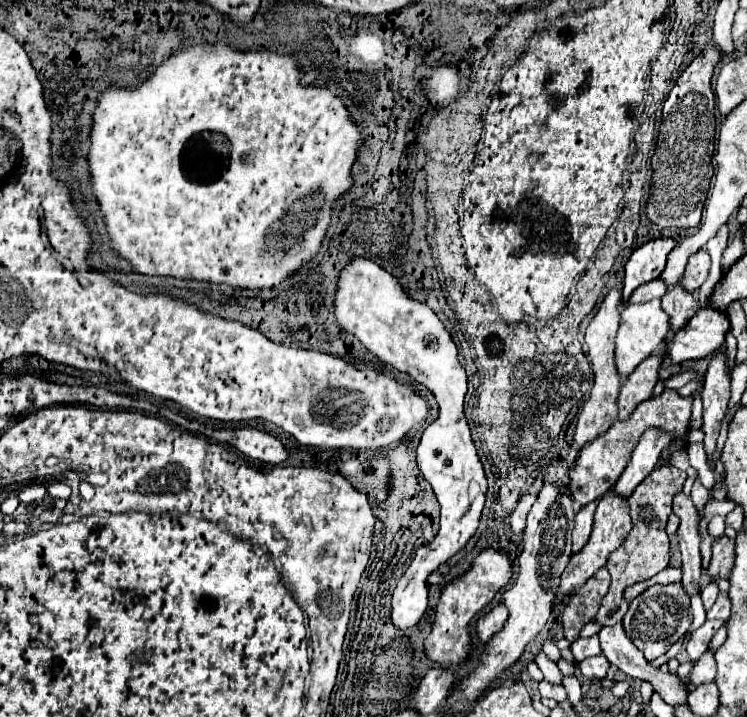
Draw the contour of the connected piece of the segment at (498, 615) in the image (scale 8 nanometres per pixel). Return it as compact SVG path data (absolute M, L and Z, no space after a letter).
M498 604L492 612L488 612L486 616L482 616L476 624L476 632L478 632L478 638L482 642L488 642L494 634L498 634L498 630L502 630L502 626L506 624L506 618L508 618L508 610L506 606Z

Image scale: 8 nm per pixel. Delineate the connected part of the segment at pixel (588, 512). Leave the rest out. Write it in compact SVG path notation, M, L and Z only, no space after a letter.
M590 502L586 506L582 506L576 512L576 520L574 520L574 530L572 530L572 550L578 552L584 548L584 544L590 538L592 532L592 522L594 522L594 510L596 510L596 502Z

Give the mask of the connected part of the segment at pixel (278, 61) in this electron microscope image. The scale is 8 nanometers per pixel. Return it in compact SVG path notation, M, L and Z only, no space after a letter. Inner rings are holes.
M200 42L194 46L182 46L168 56L140 86L126 88L120 84L108 84L96 98L90 130L88 172L90 188L100 206L110 248L124 260L130 260L132 272L146 276L172 276L182 280L202 280L210 284L228 284L236 290L272 290L280 282L292 278L314 254L332 220L332 204L340 200L350 186L352 166L358 158L358 148L364 144L364 136L358 124L352 120L344 100L326 88L304 86L300 82L300 66L294 58L276 54L270 50L250 50L240 54L226 42ZM286 230L292 230L292 236Z

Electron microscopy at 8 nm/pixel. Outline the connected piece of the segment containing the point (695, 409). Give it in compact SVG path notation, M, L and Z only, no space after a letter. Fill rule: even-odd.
M692 394L692 416L690 416L690 428L696 430L702 426L702 400L700 400L700 394Z

